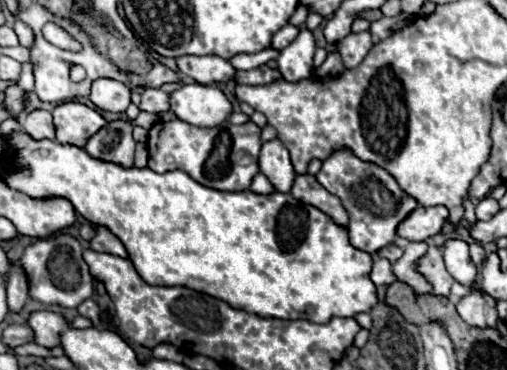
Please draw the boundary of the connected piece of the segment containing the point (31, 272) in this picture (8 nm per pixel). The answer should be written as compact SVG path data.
M52 235L48 239L36 241L24 251L18 263L28 279L30 297L40 303L74 309L94 293L94 279L88 271L86 261L82 259L82 247L70 235Z

